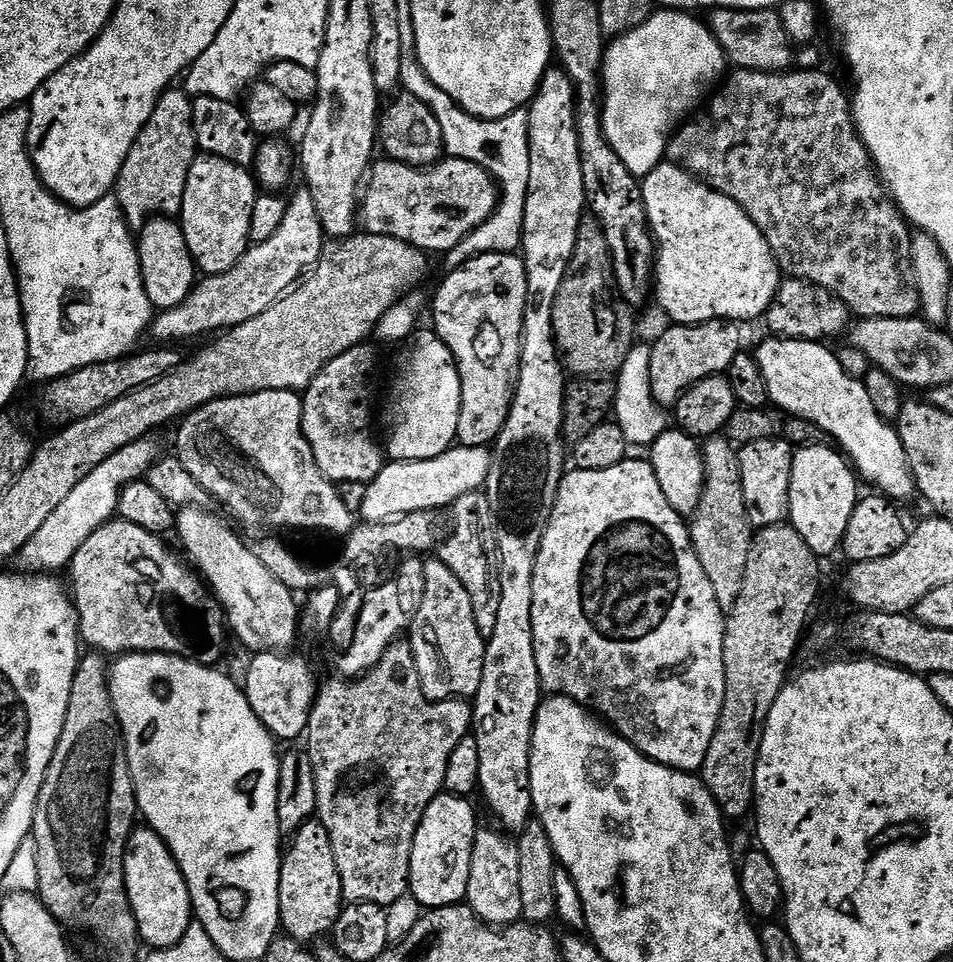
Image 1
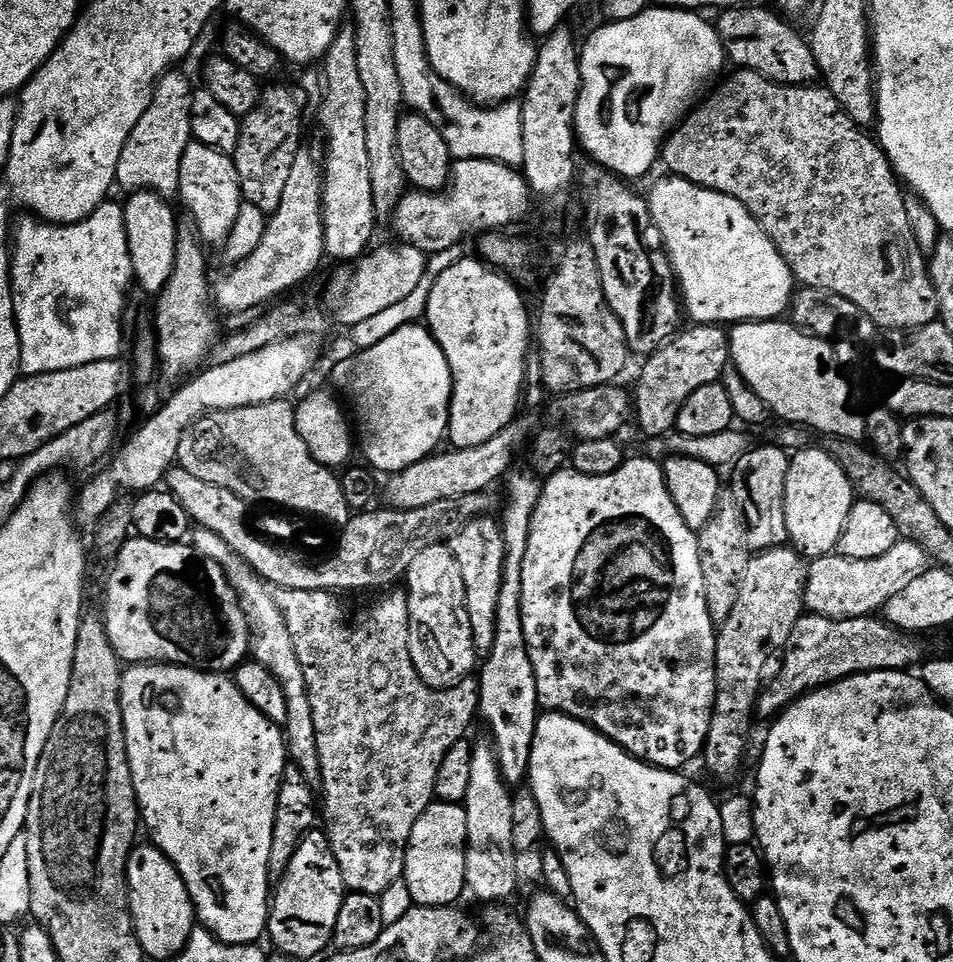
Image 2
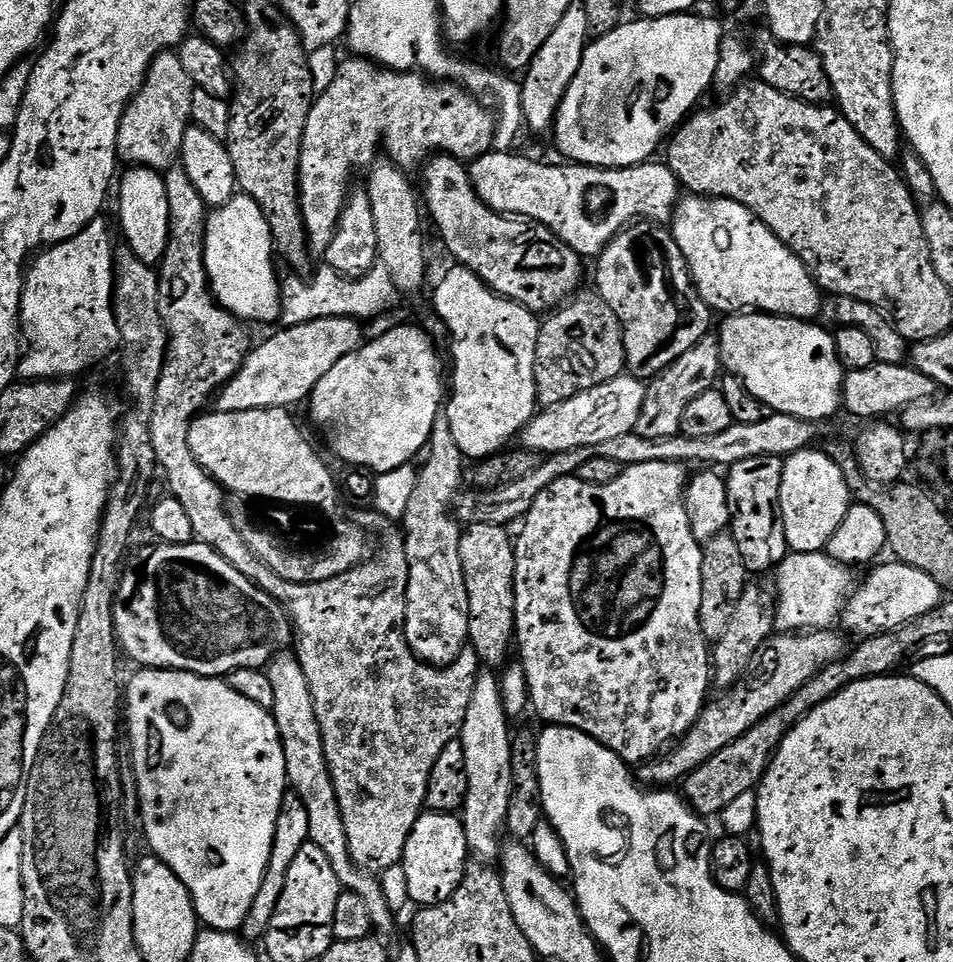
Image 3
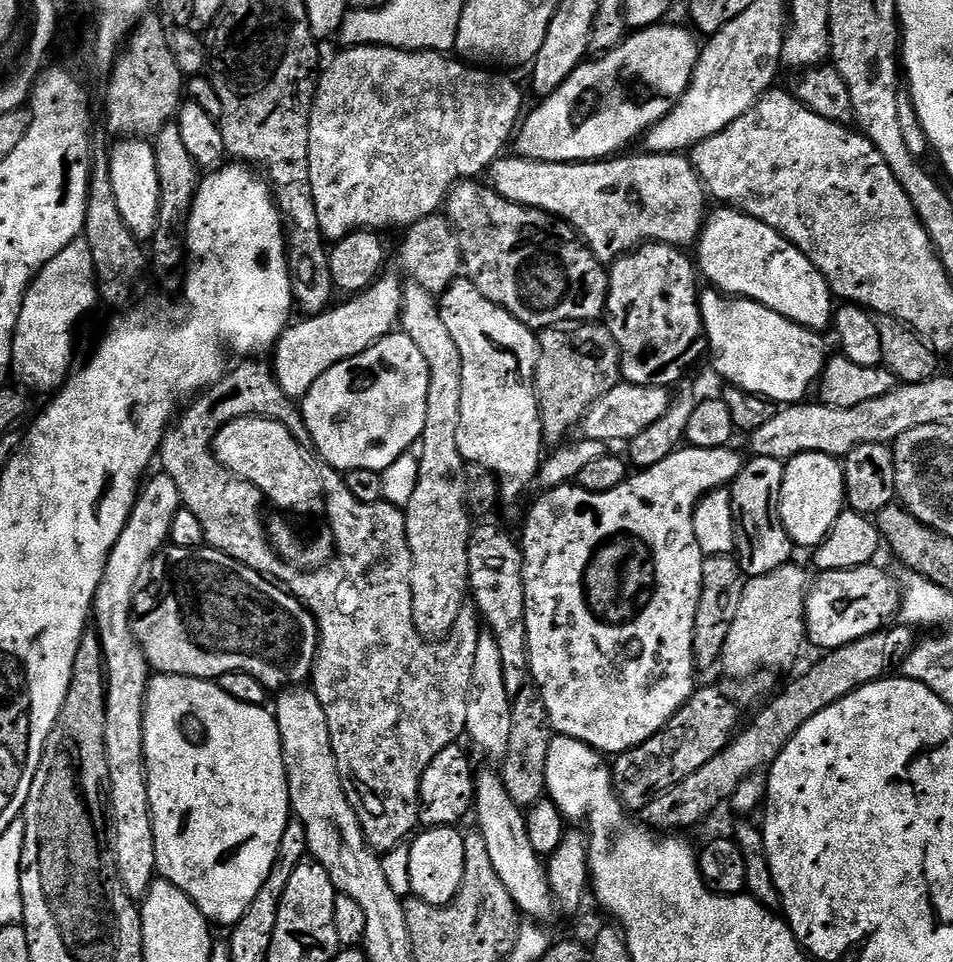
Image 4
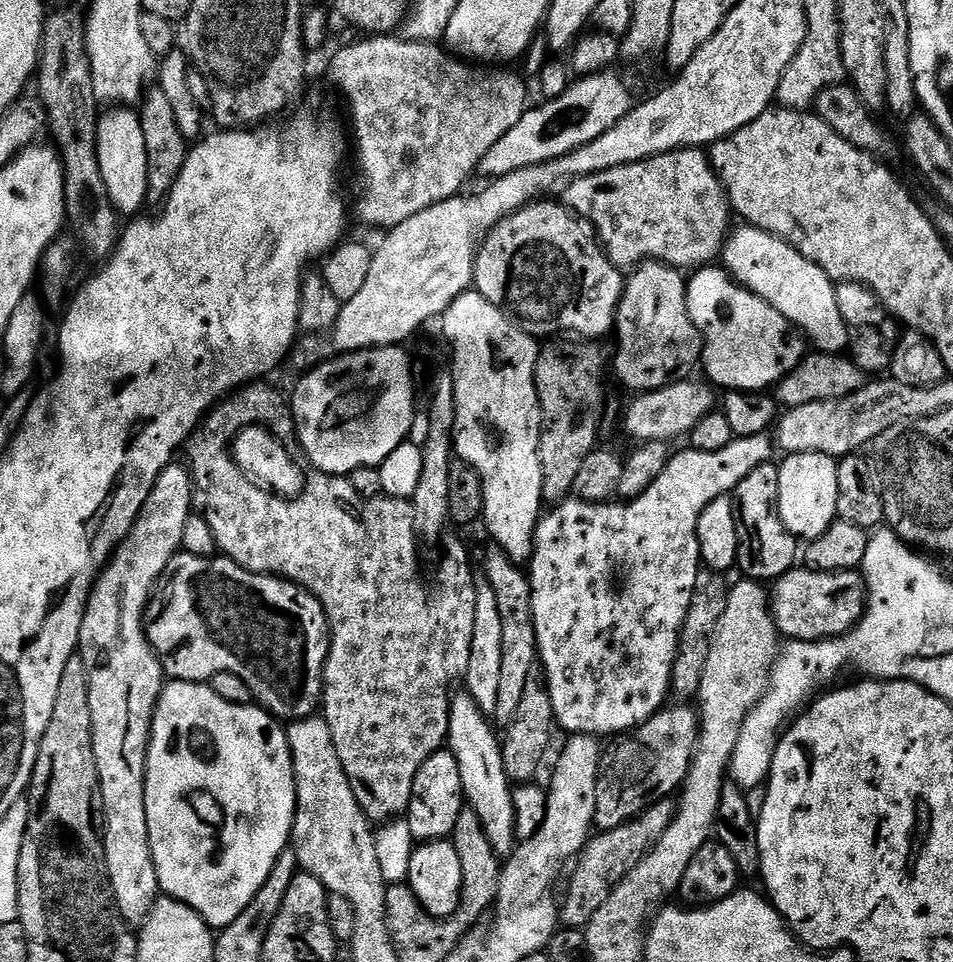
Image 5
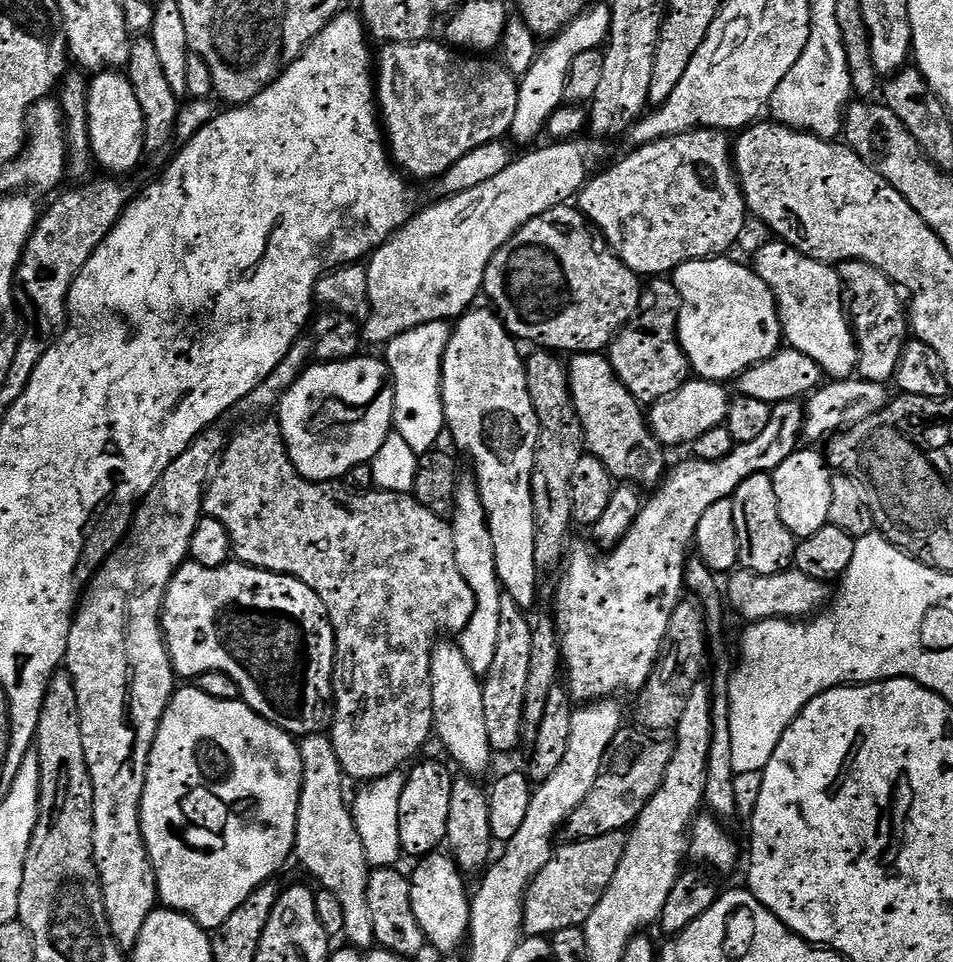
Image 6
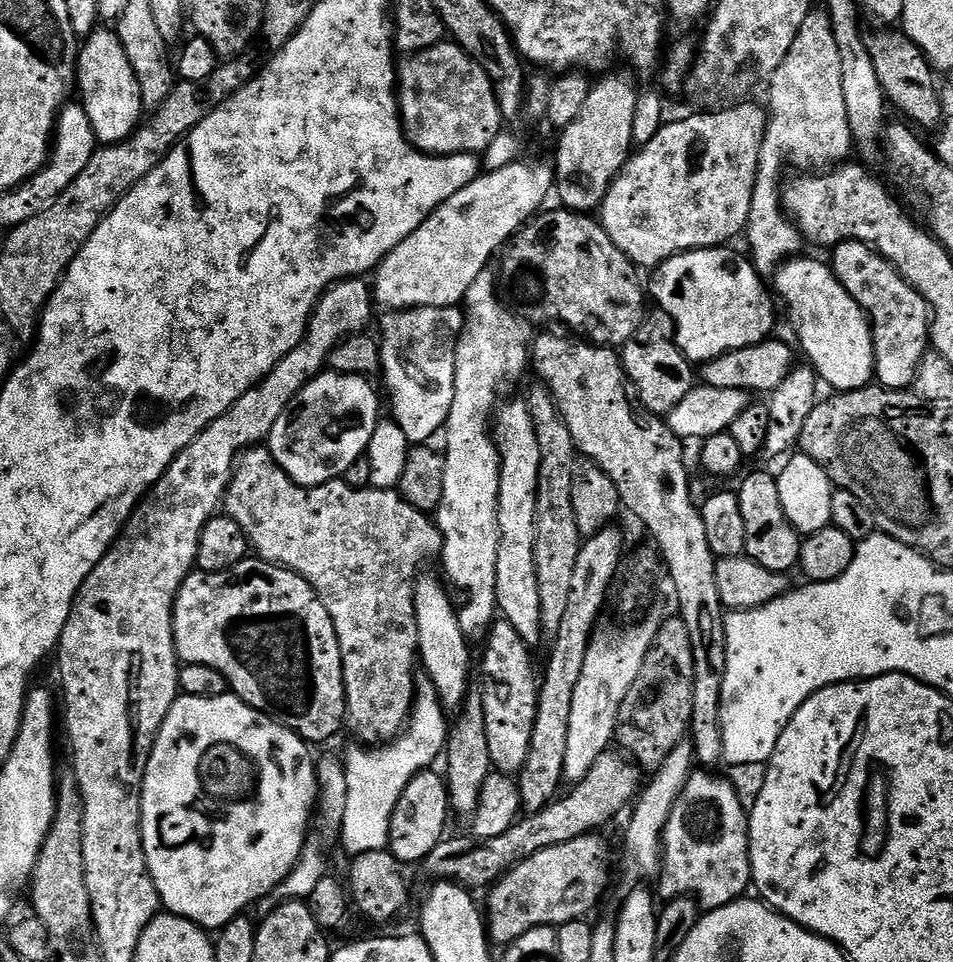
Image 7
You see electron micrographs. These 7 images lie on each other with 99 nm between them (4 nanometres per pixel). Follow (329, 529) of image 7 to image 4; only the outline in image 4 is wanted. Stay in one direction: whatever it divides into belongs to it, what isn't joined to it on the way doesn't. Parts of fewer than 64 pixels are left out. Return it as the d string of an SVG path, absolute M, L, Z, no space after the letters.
M240 362L237 364L240 365L238 365L229 376L226 376L226 374L221 375L215 383L204 388L203 391L191 401L193 404L190 405L185 412L183 409L183 411L179 413L178 419L168 428L164 436L160 439L158 464L164 467L161 468L163 475L174 478L174 486L178 486L183 507L188 508L190 514L194 514L194 518L198 518L198 523L202 526L204 544L207 545L207 547L215 548L218 552L225 552L234 562L238 562L242 566L254 570L262 577L271 578L273 581L279 582L287 591L291 592L292 595L311 612L313 618L316 619L318 643L316 646L316 661L312 667L312 675L310 677L310 687L313 694L318 698L318 702L322 702L322 710L326 710L326 726L330 726L330 742L334 746L334 758L338 758L338 774L342 778L342 790L346 794L346 798L350 802L350 806L354 810L354 814L362 826L365 842L368 843L369 848L371 848L373 852L383 854L391 850L391 848L401 847L401 845L417 831L418 817L420 814L420 779L422 778L422 774L426 770L426 766L430 766L430 762L434 762L434 754L439 754L441 750L446 750L446 746L457 743L457 741L461 739L459 736L463 737L465 735L466 696L470 685L470 677L471 674L473 674L473 661L474 654L477 653L478 638L482 633L482 621L475 607L473 607L471 603L465 602L461 606L456 624L453 625L452 631L447 634L443 642L429 642L425 637L420 635L419 631L415 628L414 618L411 616L412 555L410 554L410 546L408 545L404 512L396 506L389 504L388 501L383 498L360 501L359 498L348 489L348 484L344 481L347 479L334 468L327 466L321 467L319 469L319 474L321 480L324 481L324 512L326 513L326 517L328 516L329 525L327 524L327 527L330 529L332 540L336 544L335 556L332 557L332 561L328 564L324 564L321 568L313 568L311 570L291 568L289 564L280 559L280 556L277 555L271 544L268 543L268 533L266 531L265 521L263 519L260 521L260 504L262 505L260 491L250 482L239 480L234 473L230 470L226 470L220 465L214 451L214 441L217 432L219 432L224 425L229 424L231 420L237 420L243 416L265 416L267 420L276 420L279 424L284 424L285 427L291 430L303 429L304 418L301 409L298 407L297 401L285 396L284 391L278 386L271 367L263 368L260 362Z

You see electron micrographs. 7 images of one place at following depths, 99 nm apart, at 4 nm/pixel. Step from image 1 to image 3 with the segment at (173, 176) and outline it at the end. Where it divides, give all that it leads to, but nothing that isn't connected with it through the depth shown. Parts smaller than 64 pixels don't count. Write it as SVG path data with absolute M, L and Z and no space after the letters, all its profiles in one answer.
M165 50L152 61L150 70L144 79L144 85L136 91L136 95L128 103L127 110L122 114L122 122L116 139L116 155L123 163L125 160L125 165L167 170L179 161L182 138L192 119L190 102L193 87L190 74L186 74L186 69L182 67L179 55L175 51Z

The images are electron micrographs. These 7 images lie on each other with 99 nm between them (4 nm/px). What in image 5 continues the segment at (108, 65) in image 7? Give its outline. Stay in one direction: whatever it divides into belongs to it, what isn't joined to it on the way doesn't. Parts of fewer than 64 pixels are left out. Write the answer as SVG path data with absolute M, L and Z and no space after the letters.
M112 106L109 107L107 111L101 115L100 125L98 126L98 166L102 170L102 182L106 182L106 194L110 198L112 205L116 208L117 213L119 213L121 217L128 216L127 218L132 218L141 211L141 209L139 210L140 207L145 207L148 198L148 159L146 158L146 137L142 135L142 122L140 121L139 111L133 110L128 106Z

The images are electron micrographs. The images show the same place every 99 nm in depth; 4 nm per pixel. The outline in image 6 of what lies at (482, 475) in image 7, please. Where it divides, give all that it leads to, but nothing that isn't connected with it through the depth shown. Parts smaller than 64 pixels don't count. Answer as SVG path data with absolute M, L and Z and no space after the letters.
M464 478L460 481L450 523L454 534L454 558L458 558L458 570L462 570L462 578L466 578L470 590L474 590L475 598L474 615L459 633L458 643L470 668L474 670L476 676L482 678L489 672L498 648L501 602L505 593L500 587L498 570L494 562L494 542L490 538L488 515L482 506L480 490L471 479Z

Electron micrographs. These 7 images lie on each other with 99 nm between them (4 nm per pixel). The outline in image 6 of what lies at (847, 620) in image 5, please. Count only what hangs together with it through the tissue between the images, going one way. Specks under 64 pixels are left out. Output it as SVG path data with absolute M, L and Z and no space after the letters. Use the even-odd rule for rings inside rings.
M749 568L733 571L726 580L726 600L734 611L745 616L745 621L808 618L829 603L830 588L825 581L810 578L795 570L778 574L754 574ZM729 579L729 580L728 580ZM728 580L728 584L727 584ZM829 588L829 592L828 592Z

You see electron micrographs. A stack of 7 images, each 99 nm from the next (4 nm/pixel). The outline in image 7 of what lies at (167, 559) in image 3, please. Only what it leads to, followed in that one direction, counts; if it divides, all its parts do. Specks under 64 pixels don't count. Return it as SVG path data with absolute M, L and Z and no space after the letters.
M245 558L227 572L202 572L194 570L182 582L176 595L176 604L172 608L172 637L176 643L176 655L184 664L201 664L214 666L228 679L228 687L241 700L245 700L254 710L265 712L280 724L285 724L292 732L296 732L305 742L312 740L328 740L336 736L346 724L348 707L346 706L346 690L344 689L344 671L338 646L338 634L334 630L334 622L326 610L326 606L318 598L318 594L296 572L281 568L279 564L269 564L259 558Z

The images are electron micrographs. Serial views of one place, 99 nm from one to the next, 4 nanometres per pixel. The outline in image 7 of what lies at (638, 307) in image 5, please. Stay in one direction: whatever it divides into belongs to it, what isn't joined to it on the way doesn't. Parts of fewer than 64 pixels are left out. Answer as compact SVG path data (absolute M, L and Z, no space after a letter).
M645 319L637 332L622 345L618 355L620 363L624 365L624 375L627 376L629 385L647 412L661 418L667 417L674 410L674 406L678 406L678 402L682 402L682 398L692 392L694 365L676 345L673 333L669 329L667 332L658 321Z

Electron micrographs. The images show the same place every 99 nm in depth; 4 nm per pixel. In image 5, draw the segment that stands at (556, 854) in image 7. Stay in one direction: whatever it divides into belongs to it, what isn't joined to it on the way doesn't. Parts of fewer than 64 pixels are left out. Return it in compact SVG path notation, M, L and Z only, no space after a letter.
M675 799L657 800L641 816L636 816L609 832L597 831L589 839L580 851L578 863L571 869L566 880L566 887L562 892L560 922L563 927L583 929L590 922L590 918L594 918L594 914L598 914L602 902L606 902L606 898L610 898L616 883L627 872L634 870L634 866L638 866L638 862L642 862L644 855L658 842L658 838L662 838L662 834L666 834L670 822L676 816L677 807Z

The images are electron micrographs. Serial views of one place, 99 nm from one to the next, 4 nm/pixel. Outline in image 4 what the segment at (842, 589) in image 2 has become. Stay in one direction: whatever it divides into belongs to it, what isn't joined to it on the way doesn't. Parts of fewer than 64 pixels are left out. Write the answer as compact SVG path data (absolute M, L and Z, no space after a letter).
M796 562L783 564L770 574L753 576L745 583L742 602L738 602L738 614L734 614L730 634L726 634L718 668L724 671L726 679L737 680L746 695L771 693L777 687L776 675L799 658L800 647L806 644L804 600L809 587L810 576Z

